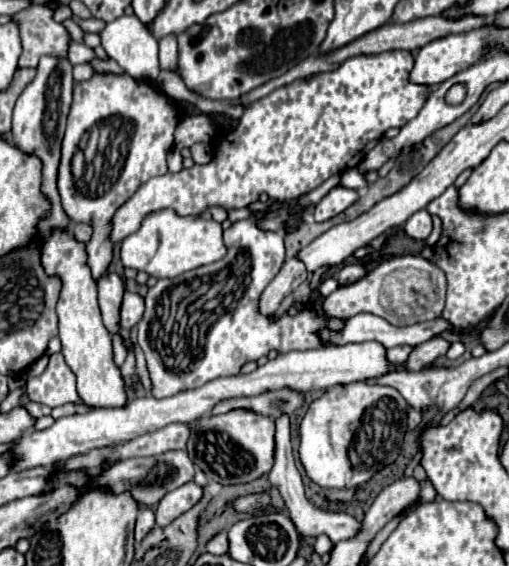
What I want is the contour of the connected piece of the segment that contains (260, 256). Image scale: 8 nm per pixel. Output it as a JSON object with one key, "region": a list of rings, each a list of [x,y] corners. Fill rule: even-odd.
{"region":[[[260,215],[248,217],[248,219],[232,223],[232,227],[224,231],[226,255],[220,261],[186,271],[174,279],[158,279],[158,283],[148,289],[144,297],[146,311],[138,323],[138,345],[142,347],[146,355],[148,373],[152,381],[150,395],[154,399],[172,397],[186,389],[202,387],[204,383],[218,377],[240,375],[240,369],[244,363],[258,361],[260,357],[266,357],[270,351],[290,353],[296,349],[324,347],[320,331],[322,329],[342,331],[342,327],[346,325],[346,319],[326,317],[326,315],[316,313],[314,309],[300,309],[300,313],[296,315],[284,313],[278,319],[272,315],[268,317],[260,313],[260,307],[258,307],[260,295],[268,287],[268,283],[276,277],[286,257],[284,235],[260,229],[258,227],[260,219],[262,219]]]}

